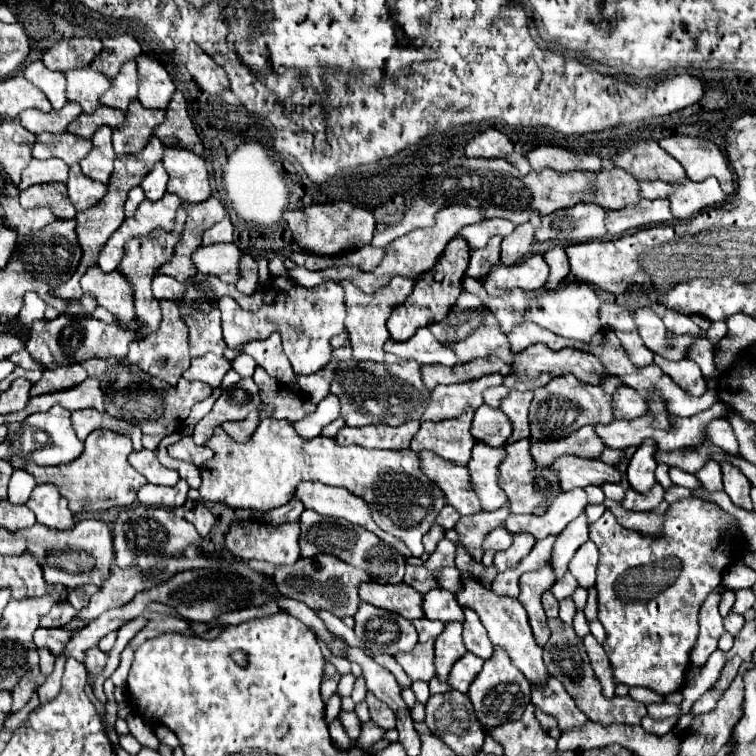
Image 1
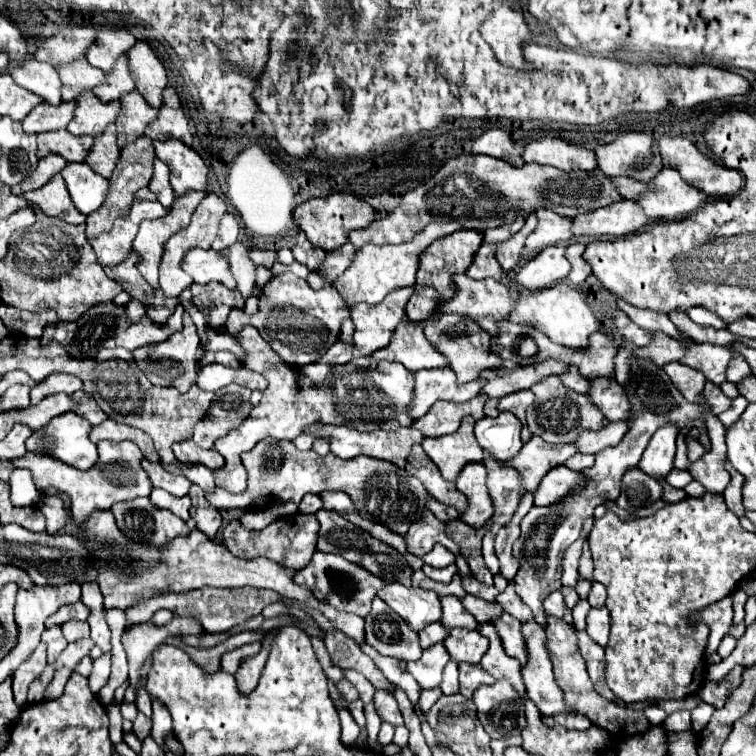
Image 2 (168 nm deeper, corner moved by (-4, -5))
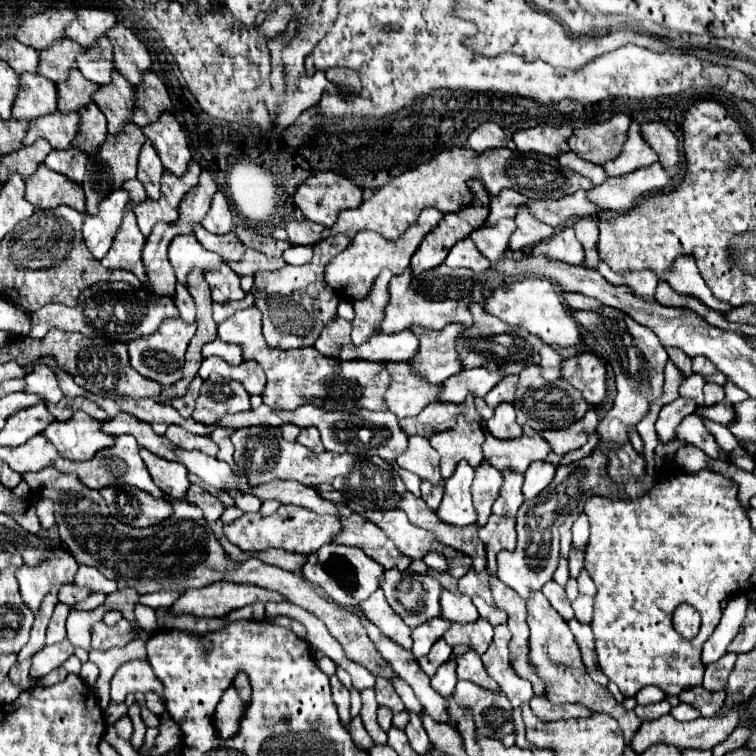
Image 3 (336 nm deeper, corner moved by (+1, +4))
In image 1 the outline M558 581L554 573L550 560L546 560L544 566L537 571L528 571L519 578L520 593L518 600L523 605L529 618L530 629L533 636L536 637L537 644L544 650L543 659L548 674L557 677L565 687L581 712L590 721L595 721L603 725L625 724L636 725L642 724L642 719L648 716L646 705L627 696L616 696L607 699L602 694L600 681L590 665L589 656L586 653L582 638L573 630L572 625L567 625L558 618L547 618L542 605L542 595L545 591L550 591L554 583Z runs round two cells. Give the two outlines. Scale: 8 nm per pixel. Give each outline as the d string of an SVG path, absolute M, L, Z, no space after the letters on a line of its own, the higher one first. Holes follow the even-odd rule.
M549 559L537 571L525 572L519 578L518 600L527 612L530 629L532 629L533 636L536 637L539 646L545 646L551 638L548 618L542 605L542 595L545 591L550 591L557 581L558 578Z
M548 618L548 625L551 638L549 638L545 646L542 646L547 672L561 681L565 691L574 699L578 709L581 709L586 718L603 725L625 724L640 726L642 719L648 716L646 705L633 700L629 697L629 694L611 699L604 697L600 681L597 680L597 676L595 676L590 665L583 640L575 633L572 625L567 625L558 618Z

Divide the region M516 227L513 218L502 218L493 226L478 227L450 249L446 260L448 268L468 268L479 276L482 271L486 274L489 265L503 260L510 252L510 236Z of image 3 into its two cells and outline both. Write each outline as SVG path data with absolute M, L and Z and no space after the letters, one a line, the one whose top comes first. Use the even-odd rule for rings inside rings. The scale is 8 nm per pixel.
M502 218L496 222L496 225L478 227L470 233L469 237L473 244L478 248L490 264L495 264L503 260L506 254L510 252L510 236L516 231L516 223L513 218Z
M465 237L455 243L454 247L448 252L446 263L448 268L468 268L479 276L482 276L482 271L483 274L486 274L489 265L491 265L490 261L482 253L479 253L470 237Z

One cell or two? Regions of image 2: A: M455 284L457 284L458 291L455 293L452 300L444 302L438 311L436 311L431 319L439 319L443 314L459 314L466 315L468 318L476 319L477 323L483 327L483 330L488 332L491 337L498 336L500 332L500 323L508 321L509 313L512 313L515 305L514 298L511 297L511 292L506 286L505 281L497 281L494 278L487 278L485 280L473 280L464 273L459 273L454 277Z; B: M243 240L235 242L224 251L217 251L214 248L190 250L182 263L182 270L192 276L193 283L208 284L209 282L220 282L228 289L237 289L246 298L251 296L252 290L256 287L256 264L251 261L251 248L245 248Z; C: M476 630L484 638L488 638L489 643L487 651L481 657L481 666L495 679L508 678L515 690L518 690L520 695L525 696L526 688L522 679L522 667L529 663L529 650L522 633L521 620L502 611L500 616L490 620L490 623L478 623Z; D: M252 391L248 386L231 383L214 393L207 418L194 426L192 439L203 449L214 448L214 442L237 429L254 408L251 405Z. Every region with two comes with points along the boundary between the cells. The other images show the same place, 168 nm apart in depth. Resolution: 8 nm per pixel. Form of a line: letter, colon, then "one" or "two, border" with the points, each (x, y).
A: one
B: two, border (222, 251), (228, 259), (228, 266), (234, 277), (236, 288)
C: two, border (491, 623), (500, 640), (502, 649), (522, 666)
D: one

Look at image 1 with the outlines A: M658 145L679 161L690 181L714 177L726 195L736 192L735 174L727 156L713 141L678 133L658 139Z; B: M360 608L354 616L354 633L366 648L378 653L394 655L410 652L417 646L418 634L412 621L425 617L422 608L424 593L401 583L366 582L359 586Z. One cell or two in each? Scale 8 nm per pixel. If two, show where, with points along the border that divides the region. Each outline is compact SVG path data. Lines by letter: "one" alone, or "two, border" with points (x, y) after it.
A: one
B: two, border (360, 602), (366, 601), (377, 607), (397, 612), (411, 622)

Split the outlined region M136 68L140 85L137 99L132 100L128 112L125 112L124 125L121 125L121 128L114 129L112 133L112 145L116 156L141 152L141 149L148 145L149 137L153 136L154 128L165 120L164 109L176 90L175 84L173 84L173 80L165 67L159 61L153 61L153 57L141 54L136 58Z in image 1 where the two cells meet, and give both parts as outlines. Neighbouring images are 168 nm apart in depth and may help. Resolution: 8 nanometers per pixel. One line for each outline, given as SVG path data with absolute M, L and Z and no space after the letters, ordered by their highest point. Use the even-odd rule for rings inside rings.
M145 54L136 58L136 68L140 85L137 100L146 109L164 110L176 90L171 76L159 61Z
M137 99L132 100L128 112L125 112L124 125L112 133L116 156L141 152L148 145L149 137L153 136L154 128L164 120L165 110L146 109Z

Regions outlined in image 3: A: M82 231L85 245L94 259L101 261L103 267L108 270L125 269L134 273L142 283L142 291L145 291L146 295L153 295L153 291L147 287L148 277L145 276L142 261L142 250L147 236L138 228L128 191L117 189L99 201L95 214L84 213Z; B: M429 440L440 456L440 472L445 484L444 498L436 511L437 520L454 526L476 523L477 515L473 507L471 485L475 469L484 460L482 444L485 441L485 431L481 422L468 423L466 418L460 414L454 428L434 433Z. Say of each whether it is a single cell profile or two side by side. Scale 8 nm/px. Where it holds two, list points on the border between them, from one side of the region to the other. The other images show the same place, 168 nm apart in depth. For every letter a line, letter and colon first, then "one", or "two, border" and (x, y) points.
A: two, border (130, 206), (128, 205), (124, 209), (120, 224), (112, 238), (107, 253), (101, 260)
B: two, border (474, 470), (463, 459), (444, 481)

